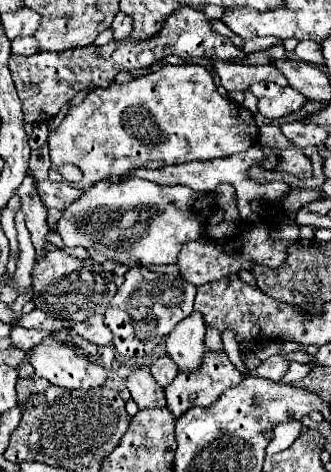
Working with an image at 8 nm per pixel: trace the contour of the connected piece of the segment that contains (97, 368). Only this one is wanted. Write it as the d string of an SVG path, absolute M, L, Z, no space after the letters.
M61 328L61 330L53 330L47 338L43 338L41 344L33 346L29 350L29 362L35 368L35 374L41 378L47 378L53 386L61 386L61 388L97 388L103 386L103 382L107 380L107 372L101 364L91 362L89 356L79 356L75 350L79 348L73 338L71 338L71 328Z

